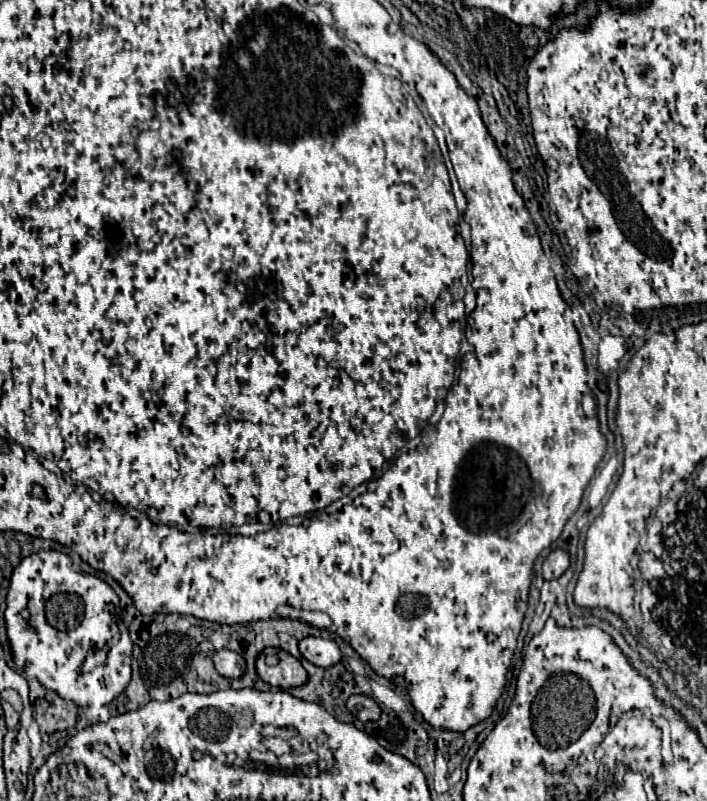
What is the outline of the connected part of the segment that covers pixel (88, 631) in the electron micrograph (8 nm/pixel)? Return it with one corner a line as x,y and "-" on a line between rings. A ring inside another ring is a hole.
39,551
25,557
11,575
5,609
15,663
75,705
111,703
131,679
133,649
129,635
115,637
115,619
107,607
111,599
117,599
113,589
83,573
65,553
-
87,661
91,661
89,667

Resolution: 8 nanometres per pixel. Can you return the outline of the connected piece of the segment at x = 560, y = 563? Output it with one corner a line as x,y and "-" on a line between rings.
555,549
547,555
545,563
543,563
543,579
551,581
551,579
559,579
569,567
569,555
561,549

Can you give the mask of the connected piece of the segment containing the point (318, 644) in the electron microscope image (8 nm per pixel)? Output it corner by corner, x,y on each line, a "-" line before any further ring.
305,637
299,641
299,651
309,663
317,667
331,667
341,661
341,651
333,639

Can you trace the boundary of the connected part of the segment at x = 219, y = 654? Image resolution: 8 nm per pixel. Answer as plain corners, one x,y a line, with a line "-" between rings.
219,649
219,651
215,651
213,653
213,665
227,679
235,679
235,677
241,677
245,673
245,661
243,661
243,657
237,655
231,649

